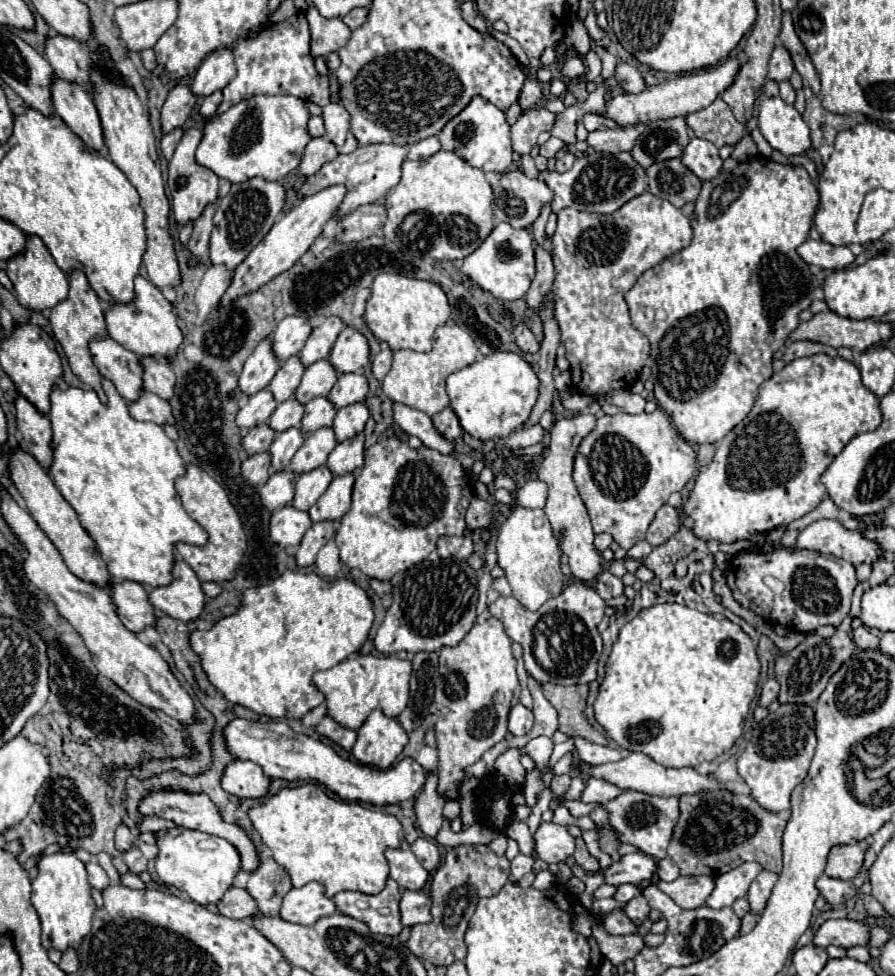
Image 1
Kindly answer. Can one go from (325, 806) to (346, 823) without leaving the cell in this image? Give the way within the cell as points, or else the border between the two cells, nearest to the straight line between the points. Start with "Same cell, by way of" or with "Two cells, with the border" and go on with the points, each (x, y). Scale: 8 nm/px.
Same cell, by way of (337, 812)

